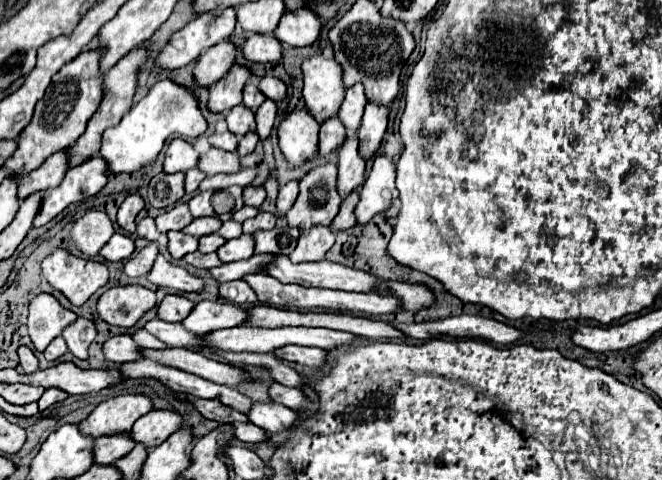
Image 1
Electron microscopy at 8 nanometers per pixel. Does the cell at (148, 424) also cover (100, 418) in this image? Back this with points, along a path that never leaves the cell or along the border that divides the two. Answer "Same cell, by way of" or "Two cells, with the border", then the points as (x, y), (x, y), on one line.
Two cells, with the border (131, 430), (133, 428), (133, 425), (135, 424), (135, 421), (137, 421), (139, 417), (146, 415), (149, 411), (152, 411), (153, 409)

